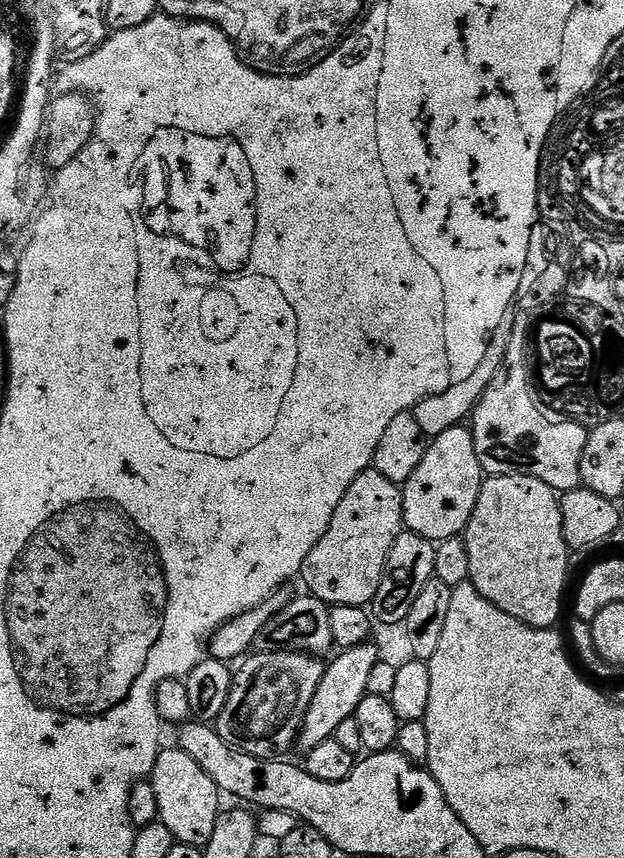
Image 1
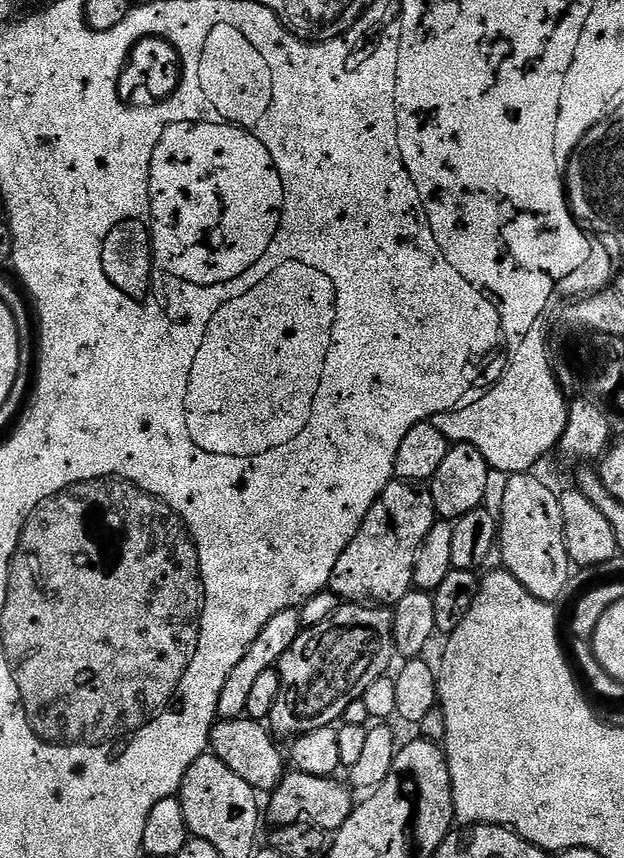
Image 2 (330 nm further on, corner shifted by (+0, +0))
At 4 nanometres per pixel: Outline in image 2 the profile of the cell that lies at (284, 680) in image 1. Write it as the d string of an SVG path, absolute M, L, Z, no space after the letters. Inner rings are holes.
M364 602L341 603L339 610L330 618L326 618L326 622L303 629L294 646L290 646L286 654L282 654L278 665L280 689L267 719L271 731L277 737L295 738L310 730L333 727L343 717L346 706L350 706L350 702L355 700L364 699L366 686L372 685L378 677L389 671L392 656L396 655L391 607L369 606Z

